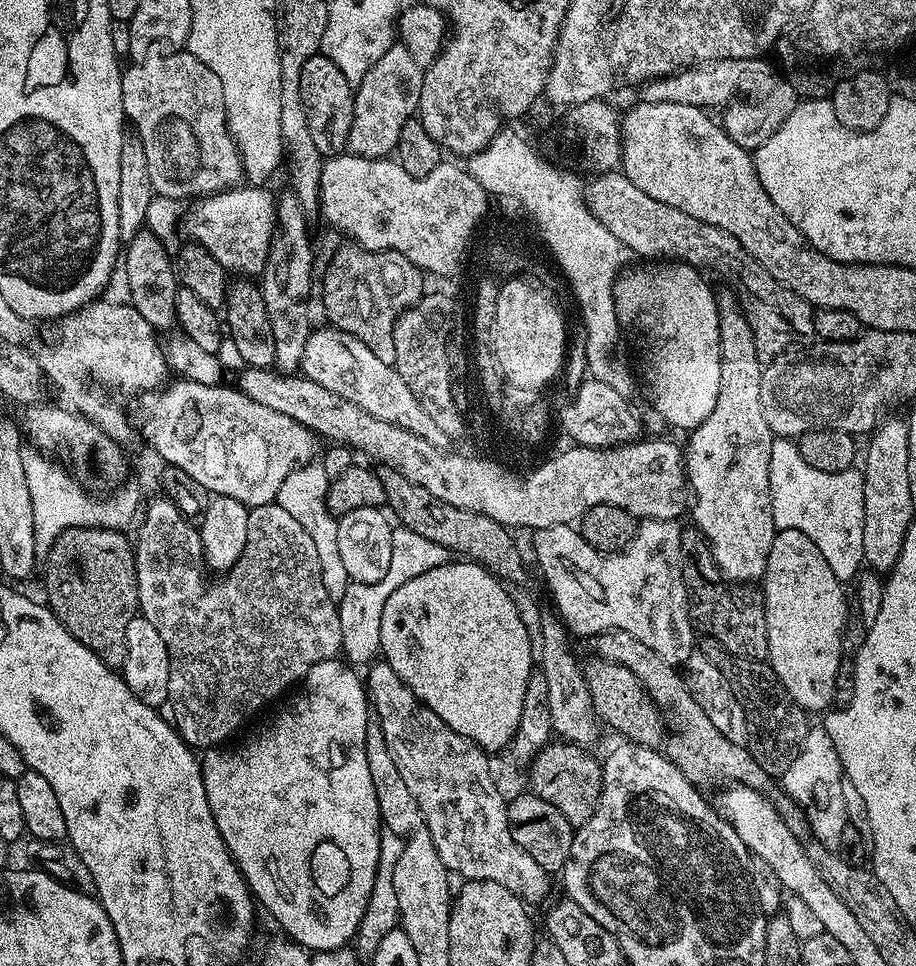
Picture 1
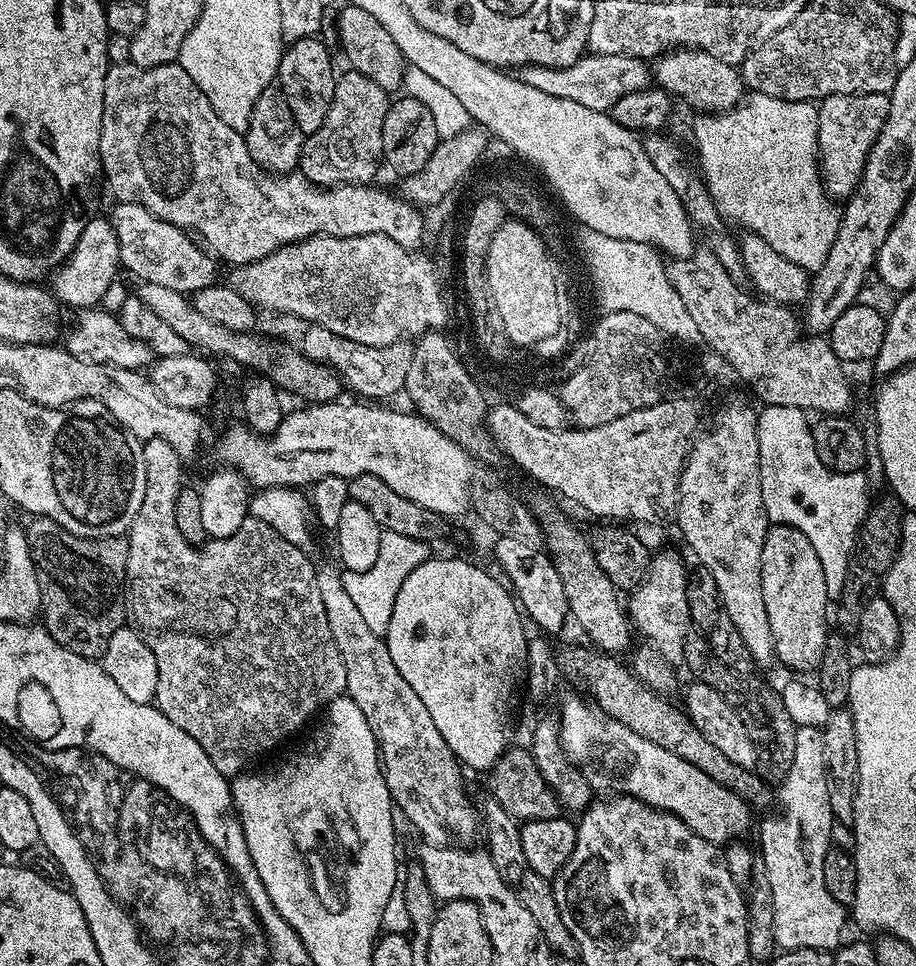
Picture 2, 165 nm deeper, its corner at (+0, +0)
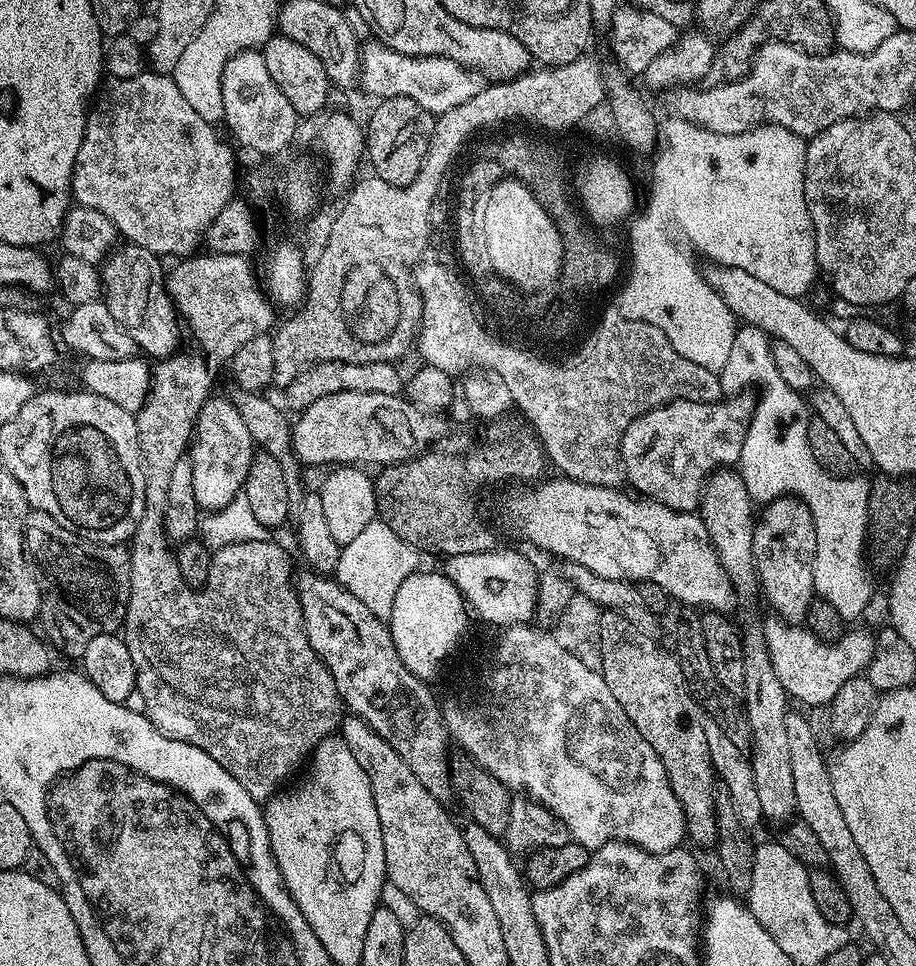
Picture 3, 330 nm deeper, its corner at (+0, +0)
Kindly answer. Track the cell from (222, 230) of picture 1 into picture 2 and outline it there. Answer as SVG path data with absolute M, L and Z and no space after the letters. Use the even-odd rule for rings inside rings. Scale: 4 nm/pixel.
M121 201L110 215L110 223L115 230L119 240L119 254L121 265L136 274L139 281L152 284L159 284L175 292L191 295L200 292L204 288L209 288L217 283L216 276L217 259L211 253L203 250L203 247L183 228L178 228L164 219L158 218L150 210L136 201Z

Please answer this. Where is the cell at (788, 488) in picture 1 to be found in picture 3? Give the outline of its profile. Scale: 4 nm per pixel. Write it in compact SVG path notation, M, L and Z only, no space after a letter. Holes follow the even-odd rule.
M744 324L737 327L736 334L732 338L732 346L730 348L730 358L726 358L726 366L723 370L723 375L727 376L749 376L752 380L768 380L764 384L764 393L758 396L756 400L756 409L752 412L752 421L748 427L746 434L746 442L742 442L742 454L740 455L740 463L738 471L742 482L746 482L746 490L750 494L750 498L757 505L763 506L769 504L772 500L777 500L779 496L798 496L806 502L806 506L810 506L810 514L814 518L814 530L816 531L816 557L814 558L814 590L819 599L830 602L830 606L834 606L834 610L838 610L838 614L842 614L842 618L846 622L856 622L860 615L868 608L868 603L872 600L872 576L868 573L868 568L864 565L864 556L866 560L866 541L868 539L868 499L870 498L870 484L866 479L863 480L863 475L853 474L850 476L831 476L826 470L822 470L822 466L818 466L818 462L814 458L814 454L810 451L810 442L808 441L808 421L810 419L810 408L806 403L805 397L799 392L790 390L790 386L786 386L786 382L782 382L782 378L778 374L778 366L774 364L772 357L772 345L770 337L765 334L760 328L756 328L753 324Z

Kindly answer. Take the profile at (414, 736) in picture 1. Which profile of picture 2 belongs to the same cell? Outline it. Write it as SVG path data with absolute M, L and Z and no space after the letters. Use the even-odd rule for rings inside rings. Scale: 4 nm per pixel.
M316 564L318 592L326 606L330 634L334 634L342 662L346 662L346 694L358 702L376 738L393 805L427 841L445 843L452 835L459 836L462 839L459 841L470 842L468 840L479 833L480 812L466 792L463 767L439 733L422 698L418 698L418 694L410 690L410 682L398 674L385 637L374 634L374 630L366 626L362 613L354 607L350 594L346 594L341 569L333 564Z

